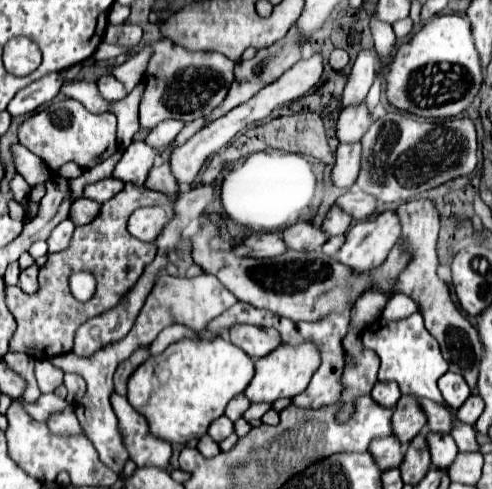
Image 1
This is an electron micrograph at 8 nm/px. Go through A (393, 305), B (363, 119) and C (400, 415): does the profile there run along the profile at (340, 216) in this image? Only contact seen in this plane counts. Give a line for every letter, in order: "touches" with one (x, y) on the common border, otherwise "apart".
A: apart
B: apart
C: apart

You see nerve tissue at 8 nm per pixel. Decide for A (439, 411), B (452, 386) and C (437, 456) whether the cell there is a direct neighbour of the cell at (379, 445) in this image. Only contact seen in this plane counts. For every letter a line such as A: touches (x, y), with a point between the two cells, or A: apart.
A: apart
B: apart
C: apart

